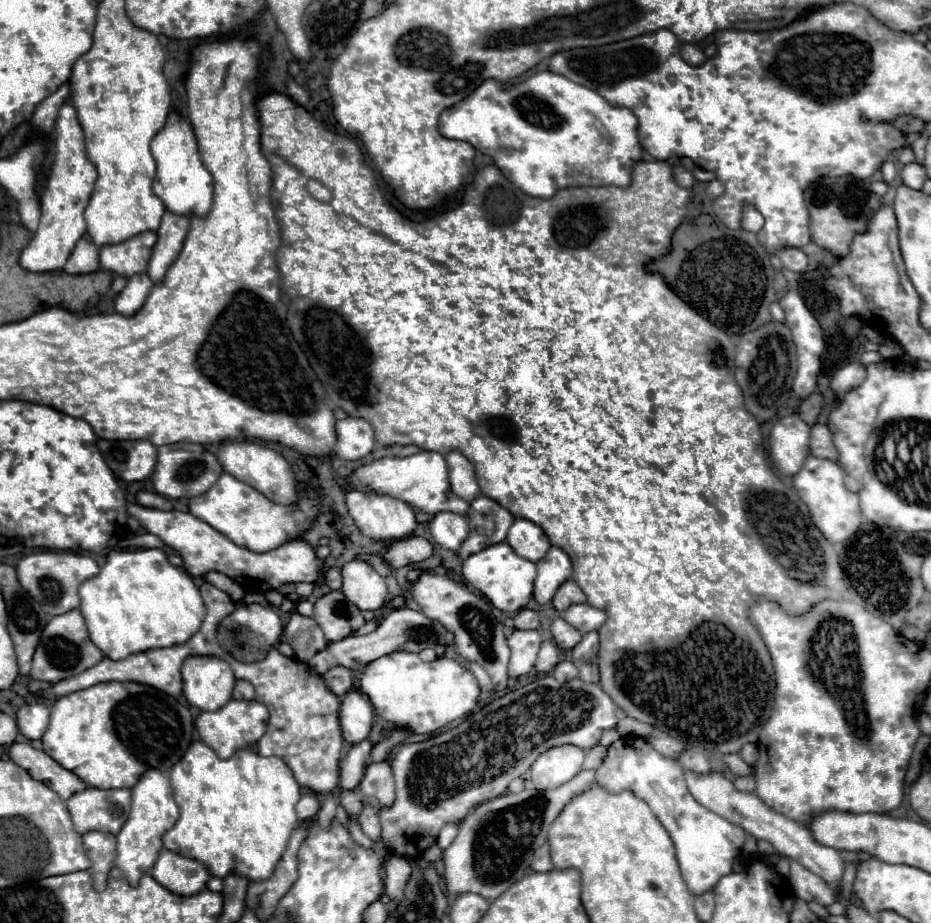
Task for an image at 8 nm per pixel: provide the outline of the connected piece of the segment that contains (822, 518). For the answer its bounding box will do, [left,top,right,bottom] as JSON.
[792,455,862,543]

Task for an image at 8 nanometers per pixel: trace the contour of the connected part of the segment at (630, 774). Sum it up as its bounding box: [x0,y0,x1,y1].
[596,737,746,893]

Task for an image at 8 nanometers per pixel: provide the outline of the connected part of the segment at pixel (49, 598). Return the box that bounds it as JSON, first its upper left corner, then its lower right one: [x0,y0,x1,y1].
[16,551,98,615]

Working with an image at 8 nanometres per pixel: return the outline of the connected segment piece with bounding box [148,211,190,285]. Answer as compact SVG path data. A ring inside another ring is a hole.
M170 211L164 213L162 225L158 229L158 241L152 249L152 257L148 263L148 277L154 281L154 285L162 283L166 271L180 255L188 229L190 229L190 217L174 215Z

